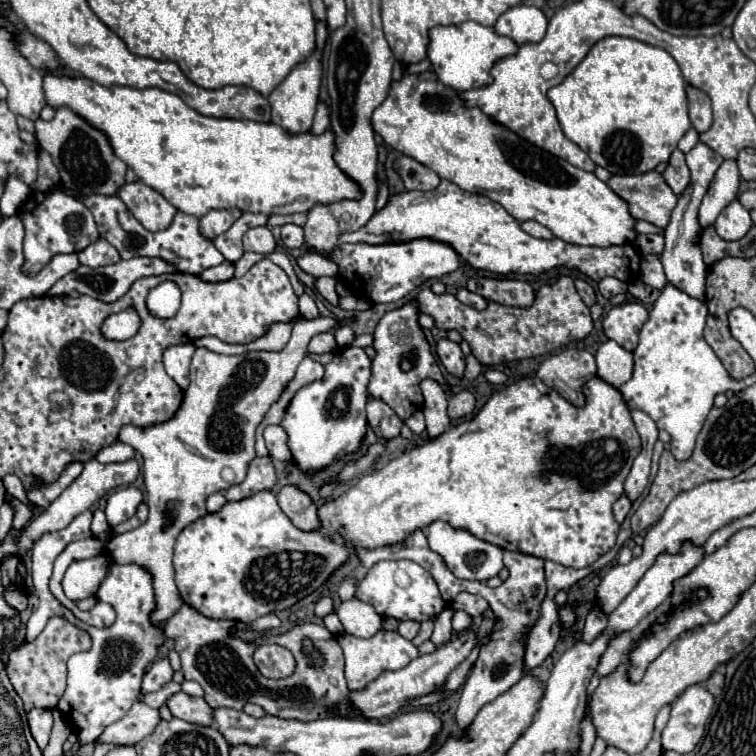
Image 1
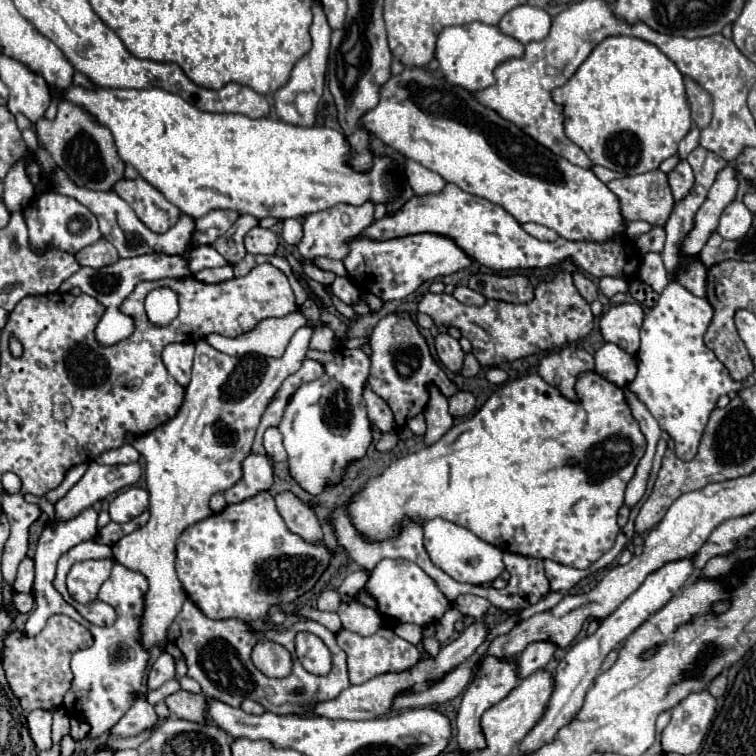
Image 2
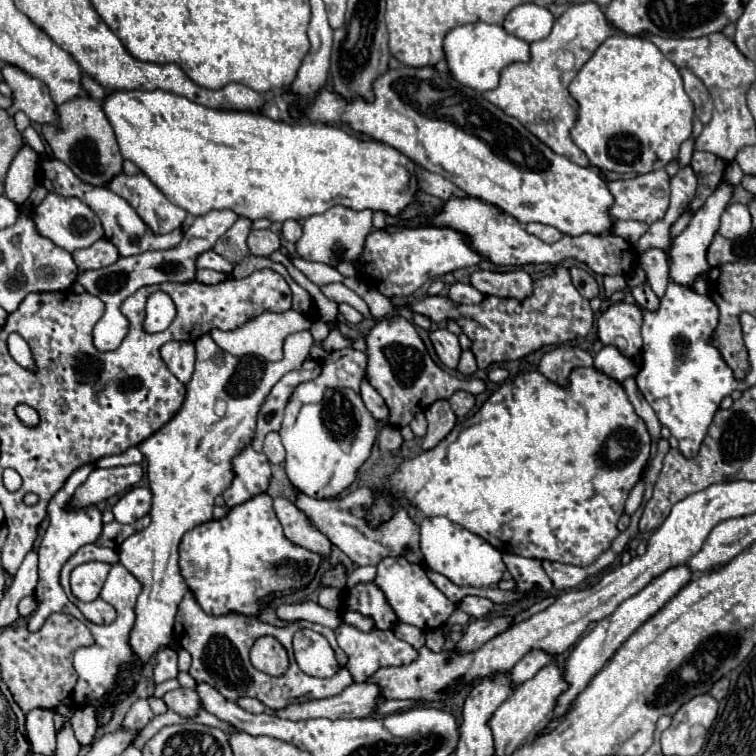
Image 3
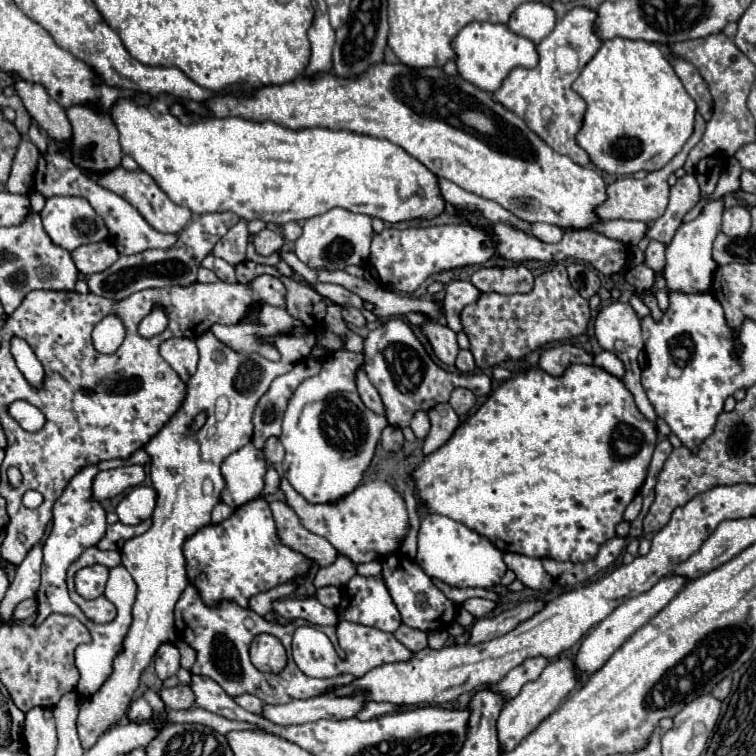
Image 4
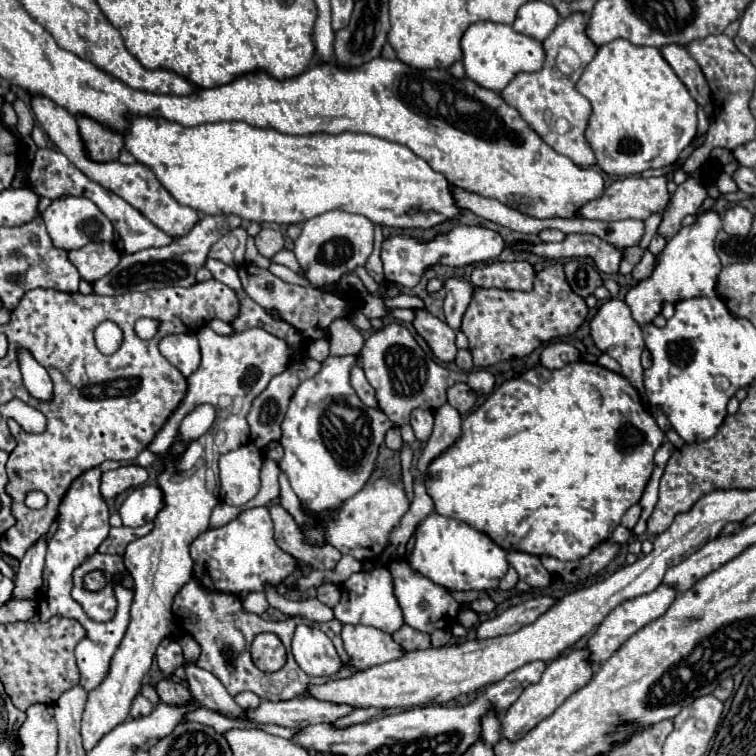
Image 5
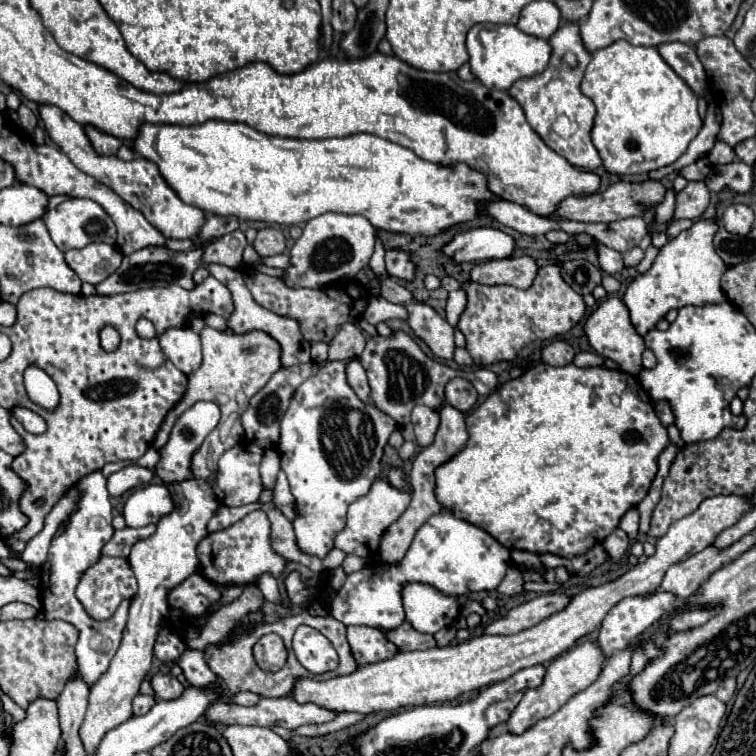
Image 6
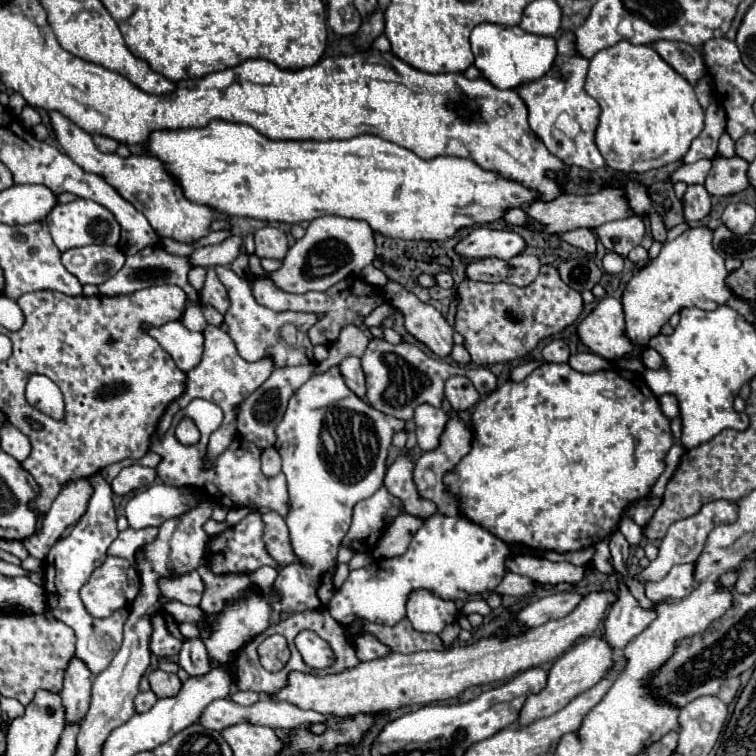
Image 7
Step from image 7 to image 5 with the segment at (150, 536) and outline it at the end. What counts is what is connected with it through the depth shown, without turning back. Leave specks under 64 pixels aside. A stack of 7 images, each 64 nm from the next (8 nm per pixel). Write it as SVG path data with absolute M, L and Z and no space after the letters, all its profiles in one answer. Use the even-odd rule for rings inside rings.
M150 522L140 526L140 528L126 528L126 526L120 526L120 528L110 528L110 536L104 540L104 544L98 548L102 554L124 554L126 552L126 546L134 540L134 538L140 538L144 534L150 532Z

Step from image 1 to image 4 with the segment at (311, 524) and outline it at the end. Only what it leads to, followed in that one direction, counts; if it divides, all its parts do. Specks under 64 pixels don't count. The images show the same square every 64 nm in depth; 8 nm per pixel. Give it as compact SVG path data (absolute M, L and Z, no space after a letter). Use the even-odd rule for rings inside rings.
M276 500L276 502L270 504L270 508L272 508L272 514L274 514L278 538L284 546L292 548L294 552L304 554L306 558L310 558L318 566L330 566L338 558L336 548L328 540L324 540L322 536L308 532L300 524L300 520L292 512L292 508L288 508L284 502Z

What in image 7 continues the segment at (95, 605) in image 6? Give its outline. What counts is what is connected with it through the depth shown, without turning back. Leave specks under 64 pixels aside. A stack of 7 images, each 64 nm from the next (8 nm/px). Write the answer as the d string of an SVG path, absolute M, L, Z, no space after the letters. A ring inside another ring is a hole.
M110 556L80 590L86 610L96 618L106 618L112 612L130 606L140 592L140 576L124 558Z

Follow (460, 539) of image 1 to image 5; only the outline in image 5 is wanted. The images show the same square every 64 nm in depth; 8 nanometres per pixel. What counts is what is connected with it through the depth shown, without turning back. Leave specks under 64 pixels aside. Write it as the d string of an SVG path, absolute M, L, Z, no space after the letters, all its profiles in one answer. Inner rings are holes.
M430 514L416 530L416 542L408 564L414 572L426 576L434 584L454 592L454 590L494 590L508 570L506 552L484 532L472 528L466 522L442 514Z

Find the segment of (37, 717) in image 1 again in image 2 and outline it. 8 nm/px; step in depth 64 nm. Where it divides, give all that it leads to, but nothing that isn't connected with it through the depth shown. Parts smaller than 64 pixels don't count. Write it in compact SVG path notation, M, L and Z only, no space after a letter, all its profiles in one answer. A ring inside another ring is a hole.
M32 710L26 720L28 720L28 730L30 730L30 736L36 744L36 750L50 750L52 748L52 738L50 738L52 712Z

